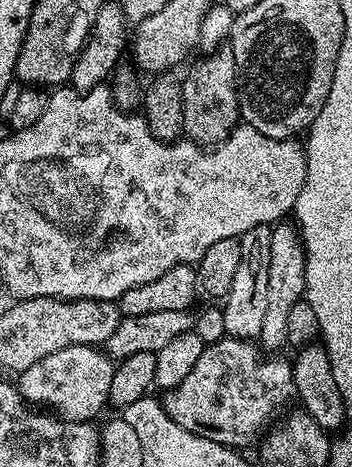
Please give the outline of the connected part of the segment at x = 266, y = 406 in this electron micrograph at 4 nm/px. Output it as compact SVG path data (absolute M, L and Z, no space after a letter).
M225 335L220 341L205 344L190 375L163 394L166 415L178 427L230 449L244 451L247 445L255 446L273 424L272 416L283 414L296 397L291 360L280 356L284 355L262 355L251 340L242 337Z

